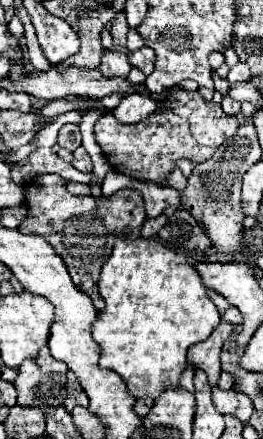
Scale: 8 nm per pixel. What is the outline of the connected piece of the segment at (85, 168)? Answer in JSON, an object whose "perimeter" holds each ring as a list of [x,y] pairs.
{"perimeter":[[[80,146],[74,150],[74,160],[72,160],[72,166],[80,172],[92,172],[92,160],[88,156],[88,152]]]}

